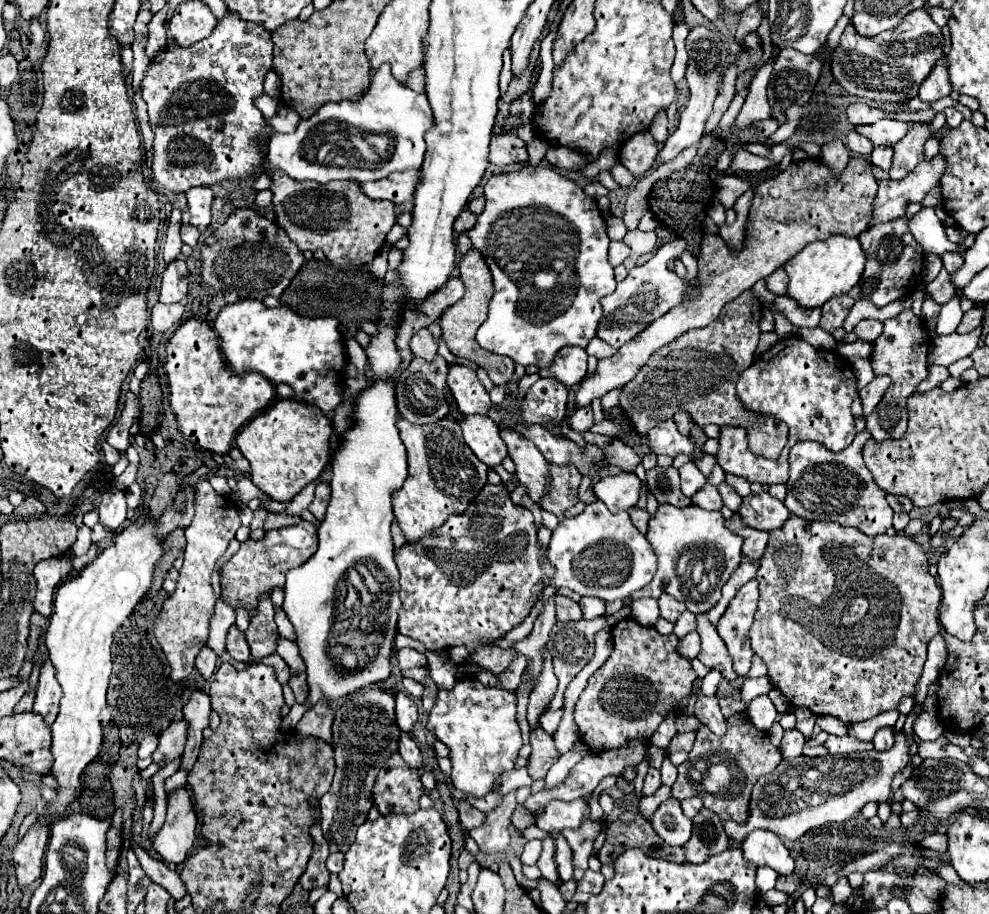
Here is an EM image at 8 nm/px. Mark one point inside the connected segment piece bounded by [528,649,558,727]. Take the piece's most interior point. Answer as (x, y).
(546, 687)

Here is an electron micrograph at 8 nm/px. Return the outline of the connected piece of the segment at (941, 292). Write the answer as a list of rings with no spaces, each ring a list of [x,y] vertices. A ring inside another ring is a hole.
[[[945,268],[941,269],[940,275],[932,283],[928,283],[928,293],[932,295],[932,299],[939,305],[943,305],[946,303],[947,298],[951,298],[956,294],[950,280],[950,273]]]

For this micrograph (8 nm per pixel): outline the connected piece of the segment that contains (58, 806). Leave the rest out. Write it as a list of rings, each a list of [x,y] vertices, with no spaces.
[[[150,517],[142,523],[128,523],[114,539],[114,545],[106,547],[88,567],[84,567],[78,575],[66,579],[56,589],[54,599],[54,613],[50,619],[50,627],[46,631],[46,647],[50,651],[50,659],[56,667],[58,683],[62,685],[64,697],[60,701],[60,713],[56,721],[52,723],[52,775],[58,781],[58,801],[48,805],[48,819],[54,821],[60,817],[68,805],[80,795],[80,775],[84,767],[100,753],[102,745],[102,727],[100,727],[100,713],[106,705],[106,691],[108,691],[108,677],[112,671],[112,637],[118,631],[118,627],[130,619],[136,605],[144,599],[144,595],[150,591],[152,579],[154,579],[154,567],[164,555],[164,539],[158,535],[158,519]]]

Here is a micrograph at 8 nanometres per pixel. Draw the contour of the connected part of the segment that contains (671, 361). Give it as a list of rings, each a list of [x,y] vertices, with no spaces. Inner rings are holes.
[[[752,291],[738,295],[724,305],[722,315],[710,325],[694,331],[686,331],[672,343],[658,349],[638,375],[624,385],[620,407],[632,419],[632,425],[640,435],[646,435],[660,419],[670,419],[676,411],[684,409],[692,415],[694,423],[704,427],[708,423],[734,425],[748,429],[749,449],[755,455],[776,459],[786,445],[788,427],[782,421],[768,417],[754,417],[746,411],[736,397],[736,381],[744,369],[754,363],[754,351],[758,345],[758,317],[762,305]]]

